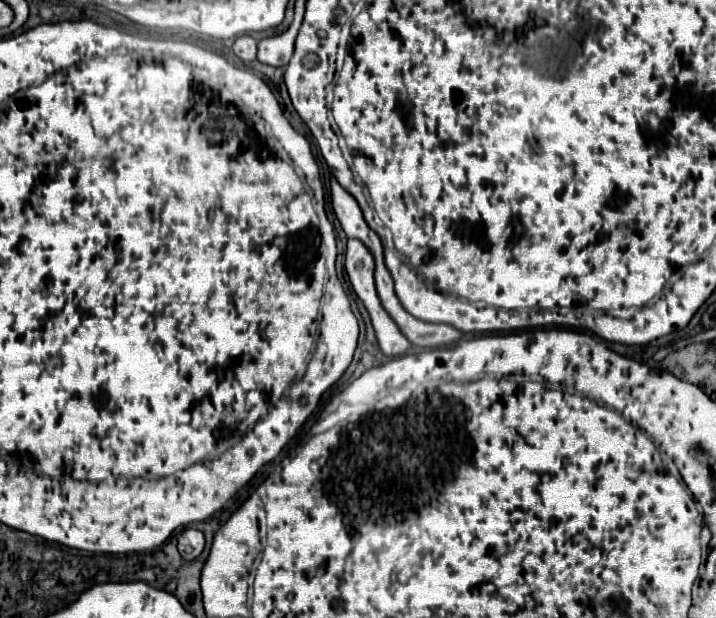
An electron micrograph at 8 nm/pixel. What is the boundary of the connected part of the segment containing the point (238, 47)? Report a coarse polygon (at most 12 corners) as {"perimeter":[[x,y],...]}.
{"perimeter":[[239,36],[233,52],[243,62],[257,58],[257,42]]}

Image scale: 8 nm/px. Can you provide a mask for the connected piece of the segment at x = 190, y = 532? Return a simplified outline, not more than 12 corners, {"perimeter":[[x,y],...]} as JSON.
{"perimeter":[[187,528],[179,534],[183,560],[195,560],[205,546],[203,532]]}

